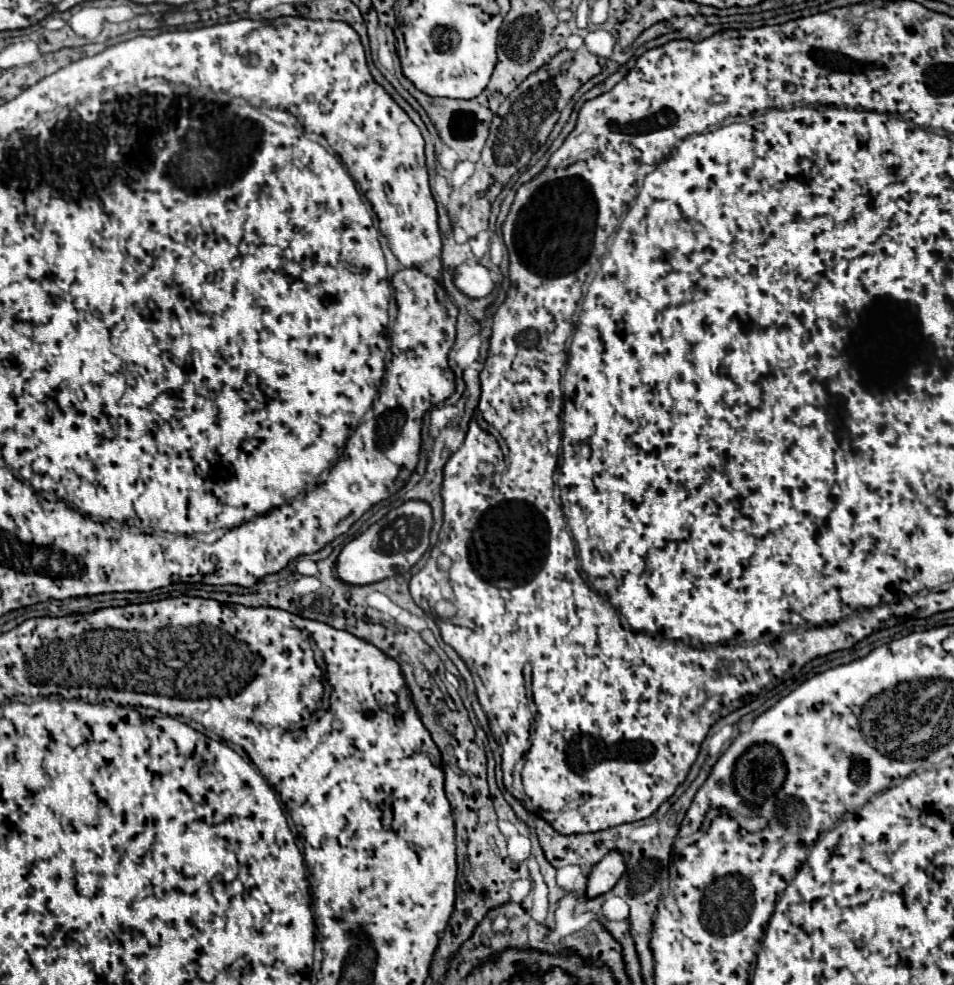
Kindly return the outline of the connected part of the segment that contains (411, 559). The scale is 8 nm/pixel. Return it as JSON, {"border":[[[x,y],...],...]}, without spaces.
{"border":[[[406,501],[404,505],[392,509],[374,525],[370,525],[360,537],[344,545],[336,561],[338,579],[346,585],[370,585],[386,577],[398,575],[402,571],[410,571],[410,567],[418,563],[418,559],[430,545],[428,541],[430,527],[432,527],[430,507],[426,507],[426,503]]]}

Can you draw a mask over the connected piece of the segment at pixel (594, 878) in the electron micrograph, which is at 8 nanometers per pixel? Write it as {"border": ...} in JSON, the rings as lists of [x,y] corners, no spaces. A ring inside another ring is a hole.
{"border":[[[610,851],[600,863],[594,865],[594,869],[588,875],[586,881],[586,897],[588,899],[596,899],[600,897],[604,891],[610,891],[616,881],[620,879],[624,871],[624,863],[622,863],[622,855],[616,851]]]}

